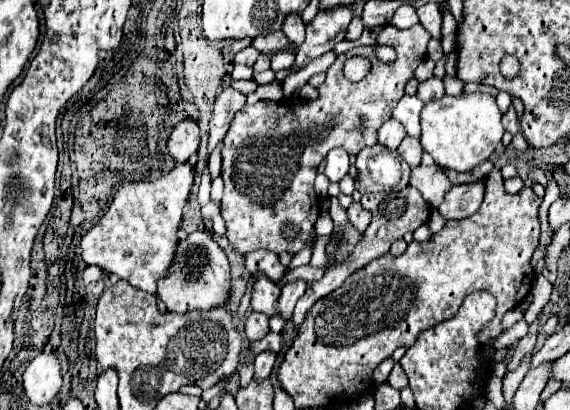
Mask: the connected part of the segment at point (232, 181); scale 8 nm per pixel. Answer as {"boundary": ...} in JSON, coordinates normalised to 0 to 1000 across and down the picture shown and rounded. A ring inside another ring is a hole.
{"boundary":[[[688,59],[670,63],[663,83],[663,107],[681,107],[695,117],[698,141],[688,156],[670,156],[653,112],[625,112],[611,122],[607,132],[596,132],[589,151],[572,171],[572,195],[565,210],[558,210],[561,239],[551,249],[530,244],[530,239],[509,239],[495,254],[460,254],[449,249],[446,259],[428,259],[407,293],[400,327],[393,332],[393,366],[389,366],[389,434],[393,434],[393,483],[389,483],[389,532],[396,541],[396,576],[404,595],[421,620],[435,620],[456,605],[477,610],[484,620],[509,610],[523,615],[533,605],[551,541],[561,522],[561,488],[551,468],[551,434],[558,420],[558,400],[572,385],[575,366],[600,356],[607,366],[635,366],[660,351],[660,322],[663,312],[688,288],[688,268],[698,254],[698,244],[709,234],[712,205],[726,190],[730,161],[747,141],[747,112],[758,98],[754,78],[730,59],[716,73],[702,73]],[[618,137],[642,137],[653,156],[649,176],[632,200],[614,200],[604,190],[600,166],[604,151]],[[505,551],[526,556],[519,580],[505,585],[498,576],[498,561]]]}

